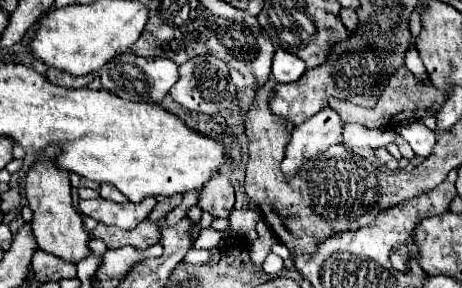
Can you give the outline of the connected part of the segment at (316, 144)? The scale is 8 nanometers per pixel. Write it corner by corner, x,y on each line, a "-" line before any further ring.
324,108
312,118
298,124
286,146
286,158
282,160
282,172
286,178
298,174
298,170
314,160
328,146
338,144
342,136
342,120
332,108

